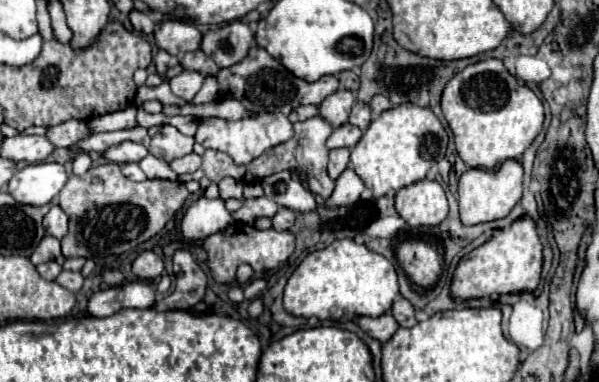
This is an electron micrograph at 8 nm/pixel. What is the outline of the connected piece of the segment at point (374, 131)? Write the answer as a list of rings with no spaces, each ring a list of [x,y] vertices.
[[[402,103],[382,111],[370,123],[362,139],[350,151],[350,167],[374,193],[374,197],[382,197],[392,189],[398,191],[400,187],[422,181],[428,169],[444,159],[446,145],[448,135],[430,109],[418,107],[414,103]]]

